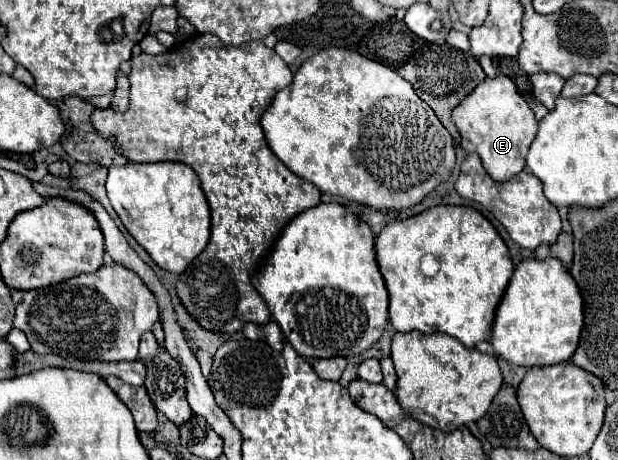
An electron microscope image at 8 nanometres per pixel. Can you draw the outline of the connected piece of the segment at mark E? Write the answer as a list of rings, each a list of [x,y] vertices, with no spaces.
[[[497,75],[477,85],[473,93],[453,109],[453,121],[461,133],[461,147],[481,157],[493,181],[503,183],[525,169],[525,155],[537,135],[537,119],[509,77]]]

